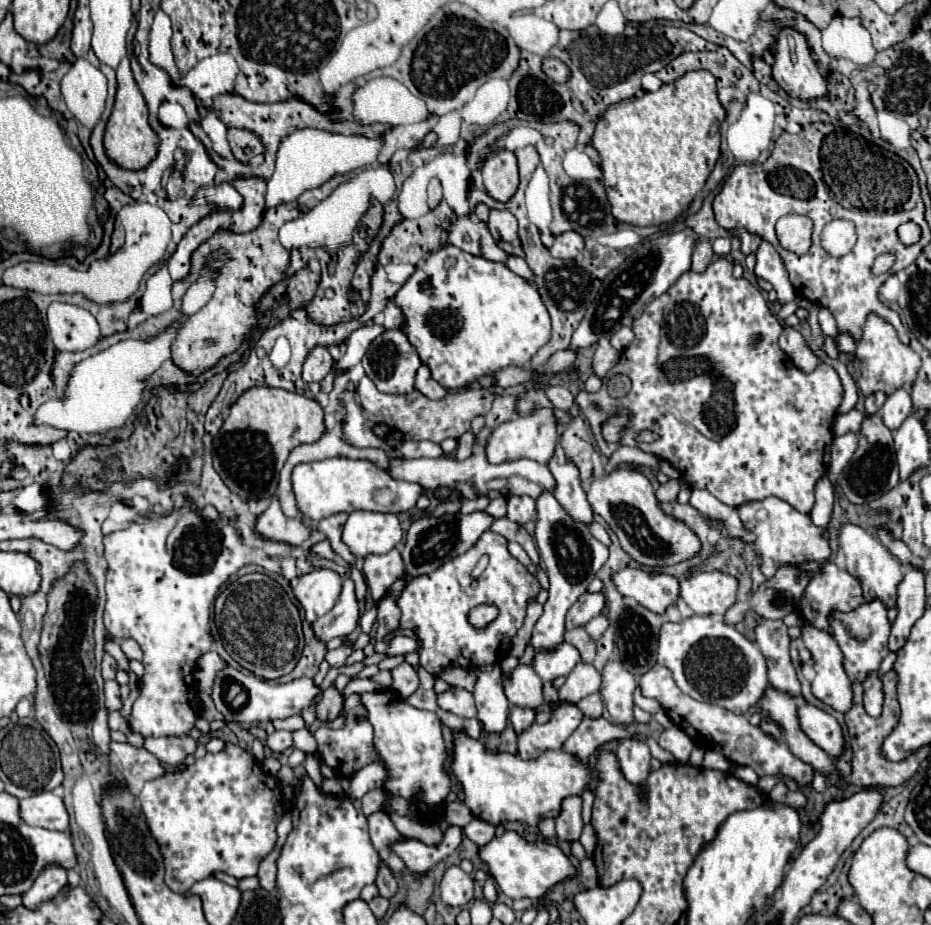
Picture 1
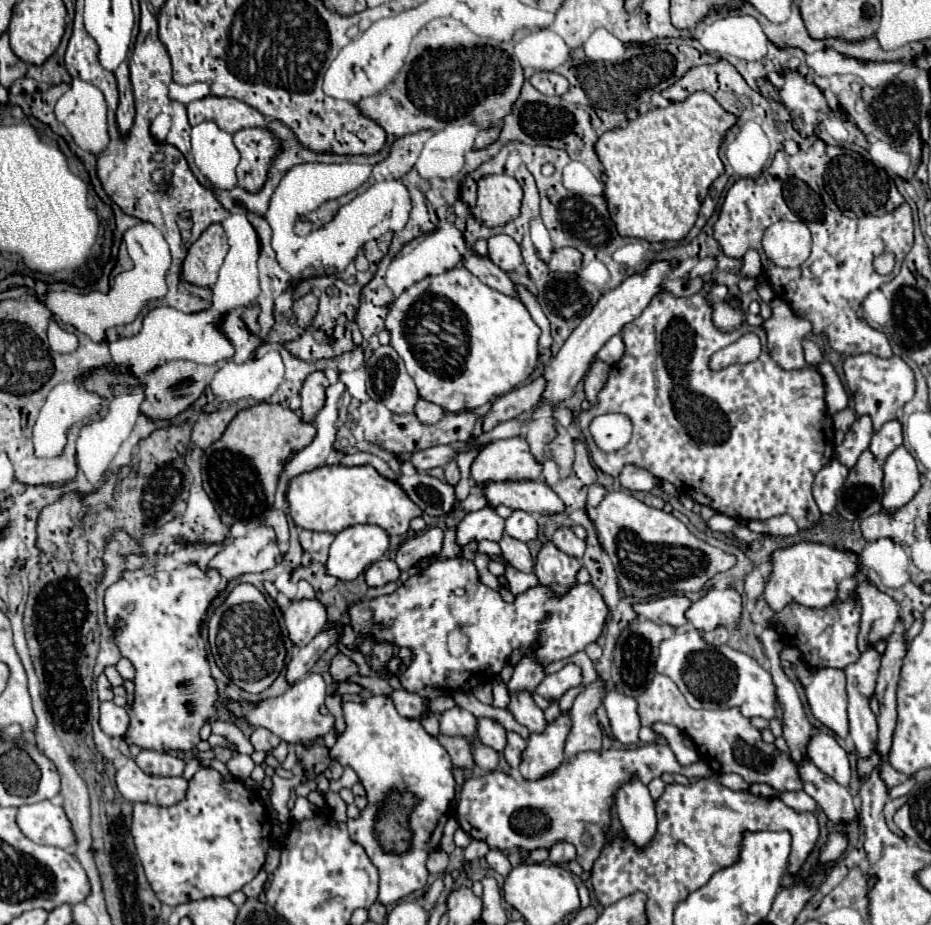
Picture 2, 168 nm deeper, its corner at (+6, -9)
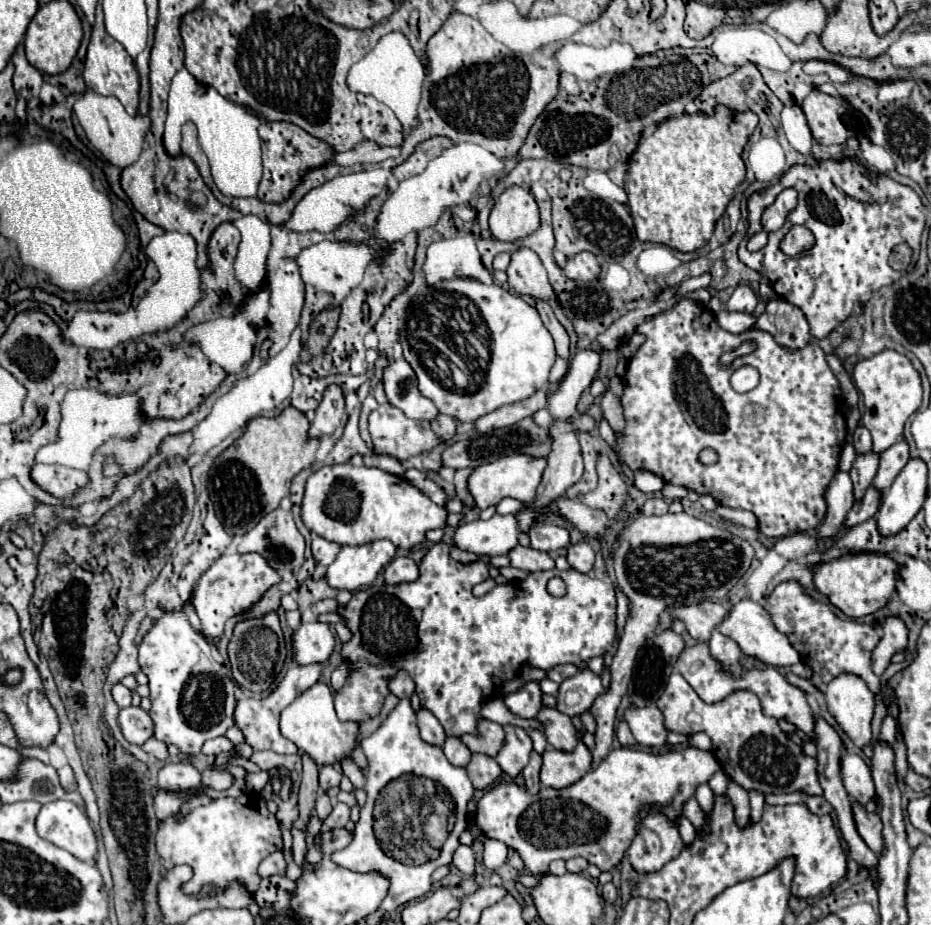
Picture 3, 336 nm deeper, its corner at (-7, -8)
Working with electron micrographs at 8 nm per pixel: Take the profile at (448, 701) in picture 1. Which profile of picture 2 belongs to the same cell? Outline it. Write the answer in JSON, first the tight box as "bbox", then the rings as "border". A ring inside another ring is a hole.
{"bbox":[439,706,477,740],"border":[[[459,706],[439,714],[439,724],[441,734],[445,736],[463,736],[465,740],[471,740],[477,732],[477,718]]]}

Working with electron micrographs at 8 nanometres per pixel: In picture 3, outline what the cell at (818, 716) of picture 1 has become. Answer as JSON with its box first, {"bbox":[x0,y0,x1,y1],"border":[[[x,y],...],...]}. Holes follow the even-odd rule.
{"bbox":[840,751,876,805],"border":[[[848,751],[842,753],[840,773],[842,773],[842,783],[852,799],[866,805],[870,799],[876,797],[870,769],[856,753],[848,753]]]}

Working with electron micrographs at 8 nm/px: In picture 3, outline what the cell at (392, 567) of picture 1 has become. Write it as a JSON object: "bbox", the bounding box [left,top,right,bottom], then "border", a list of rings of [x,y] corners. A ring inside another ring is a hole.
{"bbox":[384,557,418,585],"border":[[[396,557],[384,569],[384,579],[388,585],[398,585],[404,581],[416,581],[418,579],[418,565],[410,557]]]}

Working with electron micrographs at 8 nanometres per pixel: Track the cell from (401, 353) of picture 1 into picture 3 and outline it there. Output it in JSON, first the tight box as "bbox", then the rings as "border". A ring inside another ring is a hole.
{"bbox":[382,359,438,421],"border":[[[394,359],[388,367],[384,367],[382,383],[388,401],[402,409],[406,417],[432,421],[438,415],[436,405],[416,387],[416,373],[406,359]]]}

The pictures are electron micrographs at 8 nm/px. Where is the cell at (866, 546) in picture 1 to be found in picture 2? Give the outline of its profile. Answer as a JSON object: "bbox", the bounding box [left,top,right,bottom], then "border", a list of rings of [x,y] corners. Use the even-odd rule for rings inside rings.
{"bbox":[857,574,899,652],"border":[[[863,574],[857,576],[857,596],[861,604],[861,632],[857,646],[859,652],[865,652],[893,634],[895,624],[899,622],[899,604],[869,584]]]}

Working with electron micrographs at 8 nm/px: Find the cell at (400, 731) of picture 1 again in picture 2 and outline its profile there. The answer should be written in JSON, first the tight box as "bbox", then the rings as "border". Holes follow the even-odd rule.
{"bbox":[329,696,455,906],"border":[[[369,696],[365,704],[345,702],[343,716],[347,728],[337,738],[329,754],[339,764],[351,766],[365,786],[365,798],[369,804],[357,818],[347,820],[347,828],[351,840],[363,846],[369,860],[377,866],[381,878],[377,900],[387,906],[415,890],[421,890],[427,884],[429,872],[425,868],[425,862],[429,854],[435,852],[441,844],[447,810],[451,800],[455,798],[453,764],[447,756],[447,750],[437,742],[437,738],[429,736],[417,720],[403,720],[403,716],[399,716],[389,696]],[[407,790],[411,790],[415,796]],[[381,800],[383,804],[381,808],[377,808]],[[409,826],[413,832],[409,830]]]}

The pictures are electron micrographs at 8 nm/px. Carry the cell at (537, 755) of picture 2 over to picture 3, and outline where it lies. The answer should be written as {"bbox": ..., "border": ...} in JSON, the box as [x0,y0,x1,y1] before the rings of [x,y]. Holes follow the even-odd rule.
{"bbox":[540,731,592,789],"border":[[[578,731],[578,745],[574,751],[560,751],[560,749],[546,749],[542,755],[542,771],[540,781],[544,787],[562,789],[576,783],[584,777],[592,765],[590,749],[582,741],[582,733]]]}

